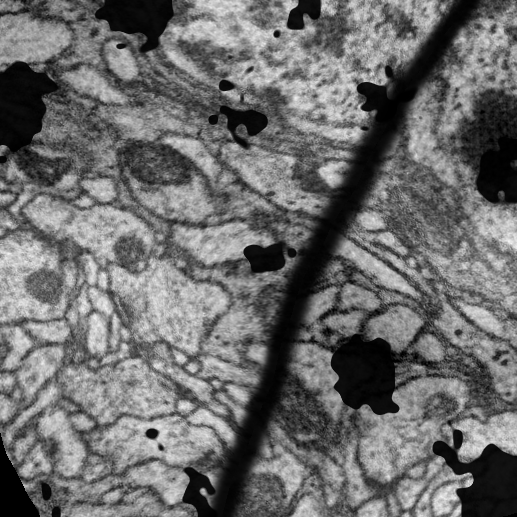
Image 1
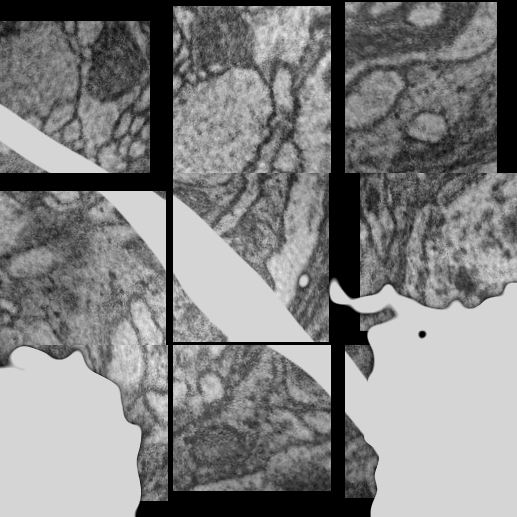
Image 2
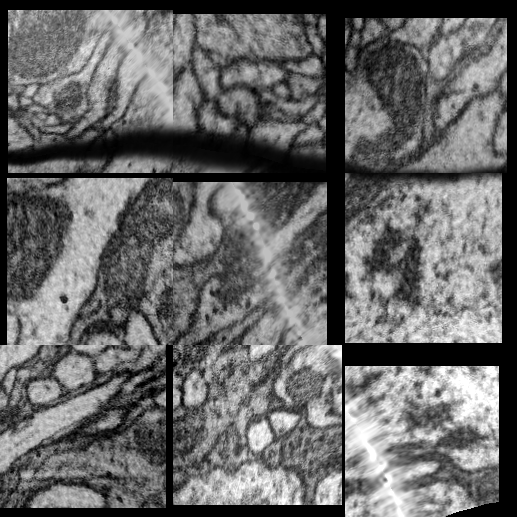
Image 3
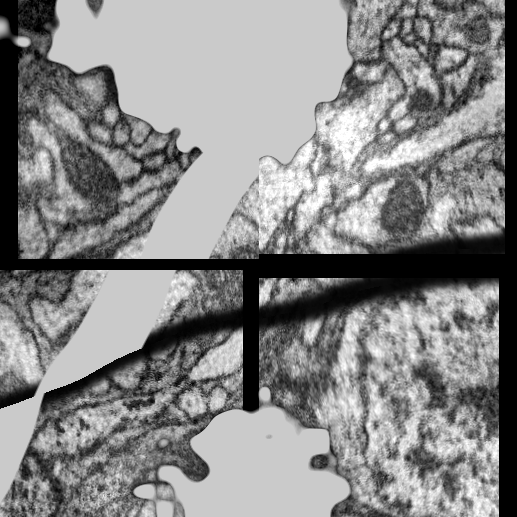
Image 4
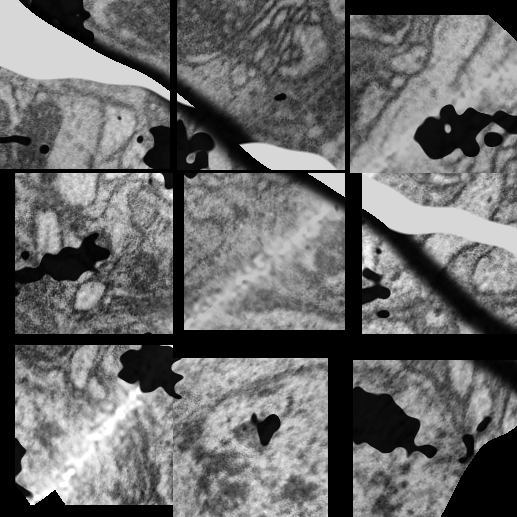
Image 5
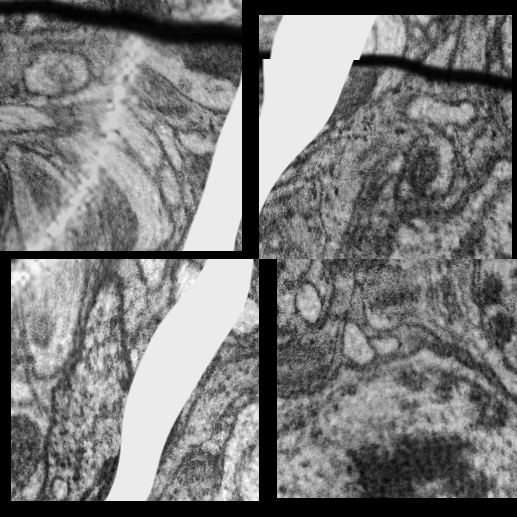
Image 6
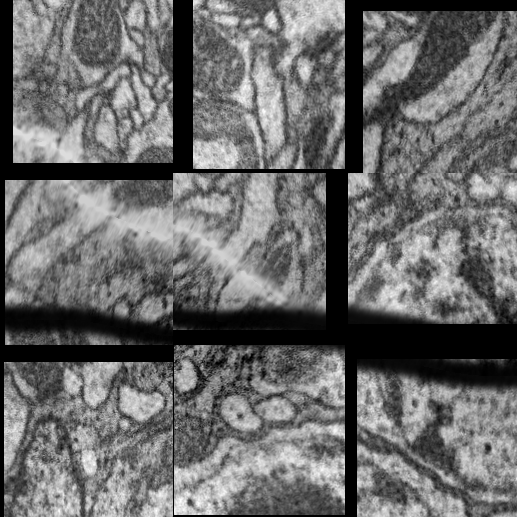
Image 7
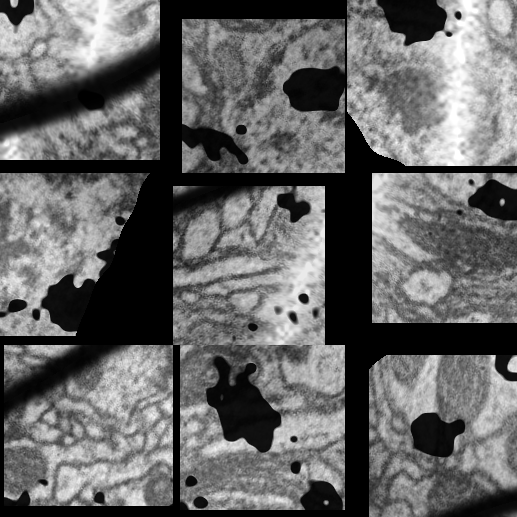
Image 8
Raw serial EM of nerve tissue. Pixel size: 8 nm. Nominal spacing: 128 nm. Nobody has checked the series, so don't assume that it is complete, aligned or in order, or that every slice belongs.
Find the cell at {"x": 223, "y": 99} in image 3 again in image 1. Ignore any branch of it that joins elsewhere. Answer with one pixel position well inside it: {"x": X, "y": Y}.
{"x": 162, "y": 303}

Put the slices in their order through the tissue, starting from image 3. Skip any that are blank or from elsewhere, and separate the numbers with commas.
3, 8, 1, 4, 2, 7, 6, 5

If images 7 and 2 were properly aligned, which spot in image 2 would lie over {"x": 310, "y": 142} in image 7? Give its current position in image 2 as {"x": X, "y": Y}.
{"x": 322, "y": 85}

